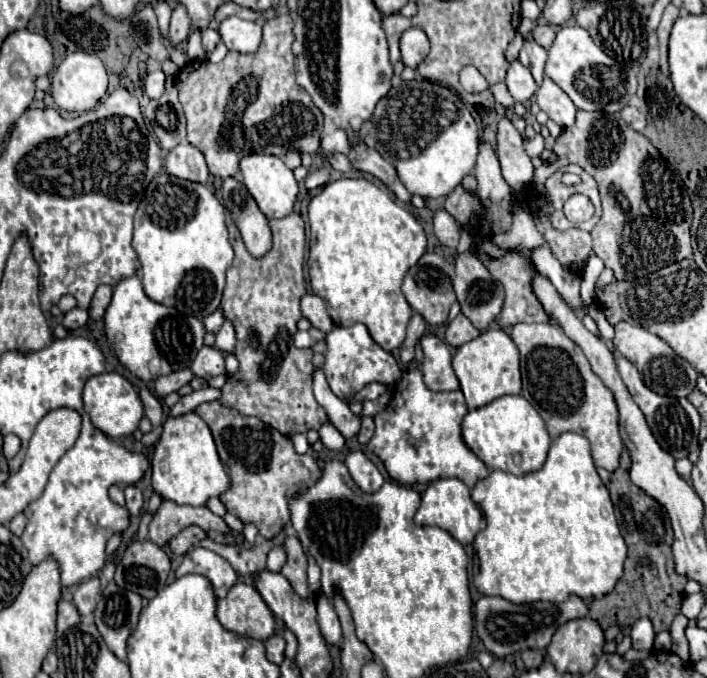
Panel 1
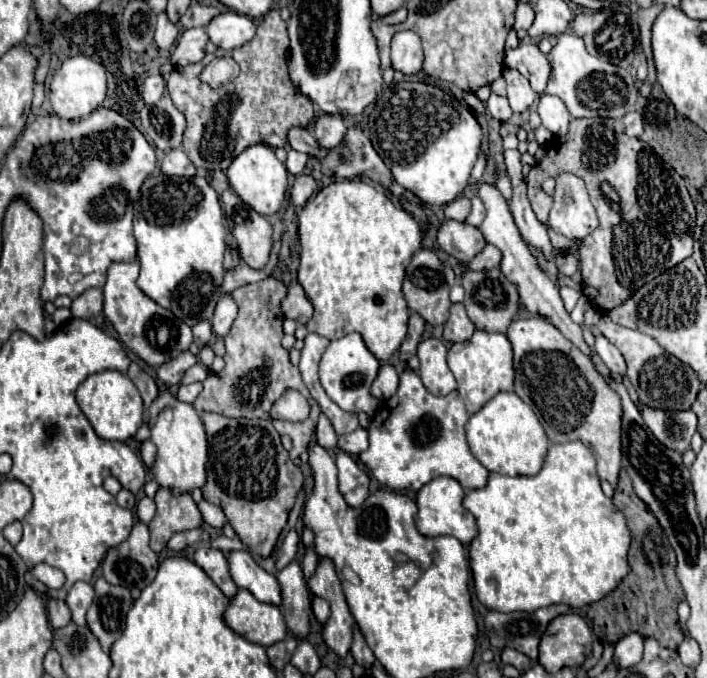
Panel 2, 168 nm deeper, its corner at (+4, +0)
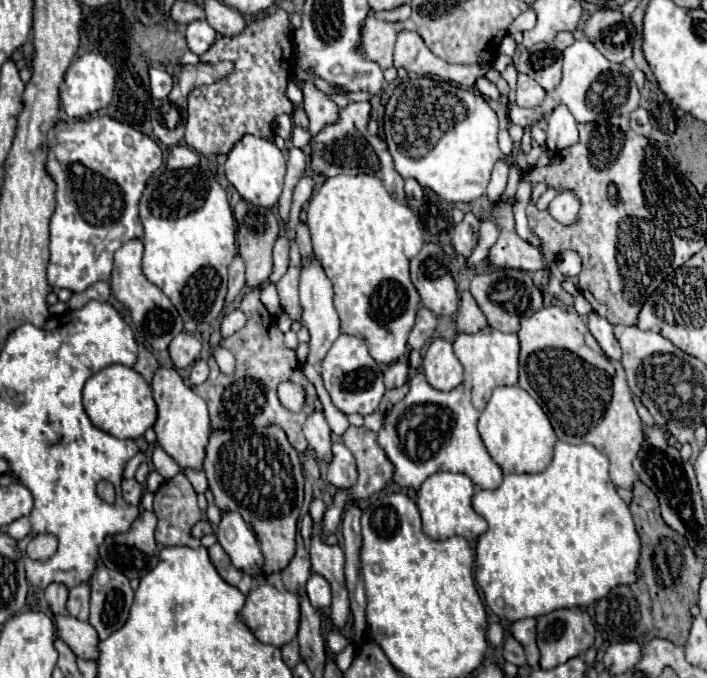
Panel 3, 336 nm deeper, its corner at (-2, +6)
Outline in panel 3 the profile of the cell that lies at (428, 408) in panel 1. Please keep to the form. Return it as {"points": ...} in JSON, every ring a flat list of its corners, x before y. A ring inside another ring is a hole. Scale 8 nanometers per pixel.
{"points":[[422,372,414,374,414,378,410,378,410,392,404,396,404,400,396,402,392,406,392,410,386,414,384,418,384,426,382,430,378,432,378,442,380,446,384,448,386,456,390,458,390,462,394,464,396,472,394,472,394,482,402,488,414,488,418,490,420,484,440,472,440,470,446,470,446,472,462,472,466,476,470,476,474,480,474,484,482,490,494,490,498,488,498,484,502,484,502,468,492,460,492,456,488,454,480,434,478,434,478,428,476,428,476,422,478,422,478,410,472,406,472,400,470,400,470,386,464,378,464,383,450,390,450,392,440,392,440,390,434,390]]}

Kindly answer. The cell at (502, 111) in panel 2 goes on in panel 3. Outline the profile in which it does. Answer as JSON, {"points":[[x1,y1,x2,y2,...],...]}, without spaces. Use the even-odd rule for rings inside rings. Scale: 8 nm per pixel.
{"points":[[478,78,476,80,476,88,480,90,480,94,482,96,486,96,486,98,492,98,492,100,498,100,498,96,500,96,500,92,498,92,498,88,488,80,488,78]]}

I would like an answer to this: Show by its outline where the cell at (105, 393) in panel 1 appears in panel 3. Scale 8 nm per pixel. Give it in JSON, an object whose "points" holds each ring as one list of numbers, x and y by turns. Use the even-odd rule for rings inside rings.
{"points":[[112,364,88,378,84,386,84,408,92,424,114,438,138,438,156,422,156,402,144,378,128,366]]}

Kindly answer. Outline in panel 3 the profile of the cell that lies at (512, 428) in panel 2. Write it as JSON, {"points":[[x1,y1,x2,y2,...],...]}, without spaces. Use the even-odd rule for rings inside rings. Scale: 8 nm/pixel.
{"points":[[500,386,494,390,488,406,480,414,478,432,494,462,504,472,514,474,536,474,546,470,550,466,552,450,558,440,540,404,520,386]]}

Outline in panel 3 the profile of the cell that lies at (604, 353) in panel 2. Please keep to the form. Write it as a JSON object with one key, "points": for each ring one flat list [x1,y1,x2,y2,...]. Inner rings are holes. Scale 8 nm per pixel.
{"points":[[590,312,588,314,588,328,590,328,592,336,598,340,600,348,606,352,606,356,612,360,620,360,622,350,620,350,620,344,616,342,616,338,612,334,612,324,606,318,598,316,596,312]]}

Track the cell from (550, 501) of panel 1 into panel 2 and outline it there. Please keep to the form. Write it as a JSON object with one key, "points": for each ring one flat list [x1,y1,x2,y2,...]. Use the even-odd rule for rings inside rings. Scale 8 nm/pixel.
{"points":[[582,442,550,444,546,462,536,476,504,476,490,474,484,488,470,490,464,506,478,522,478,536,470,544,470,568,474,576,474,590,478,600,500,612,538,610,552,604,568,604,580,608,592,604,612,592,628,574,628,546,630,532,624,516,616,510,612,500,604,496,596,462,590,448]]}

